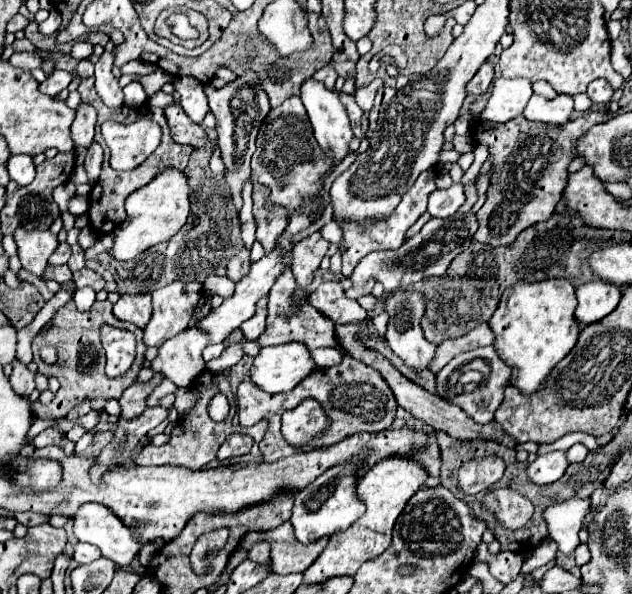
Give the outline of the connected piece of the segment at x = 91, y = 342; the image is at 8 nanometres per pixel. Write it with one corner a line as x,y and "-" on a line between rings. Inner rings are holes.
69,300
65,306
61,306
55,316
51,318
51,328
47,332
41,332
37,334
33,340
31,340
31,350
33,348
41,348
45,344
51,344
51,346
57,346
59,350
59,362
49,366
45,364
37,352
33,354
33,362
37,364
37,372
39,374
45,374
47,378
49,376
55,376
61,384
59,392
55,394
55,400
51,400
47,406
37,406
35,408
35,416
37,418
63,418
67,416
67,412
75,406
79,406
85,398
91,400
91,410
103,410
105,402
109,398
119,398
123,394
123,390
135,382
135,376
138,375
142,369
141,362
143,362
144,353
147,350
143,342
143,329
137,328
134,324
129,322
121,322
113,316
111,312
111,302
105,300
105,302
95,302
91,306
89,312
79,312
73,304
73,300
-
101,326
113,326
115,328
123,328
130,330
134,333
137,342
136,359
135,364
131,366
131,370
127,374
123,374
121,378
107,378
107,374
103,372
105,370
105,362
103,362
103,350
101,350
101,336
99,336
99,330

